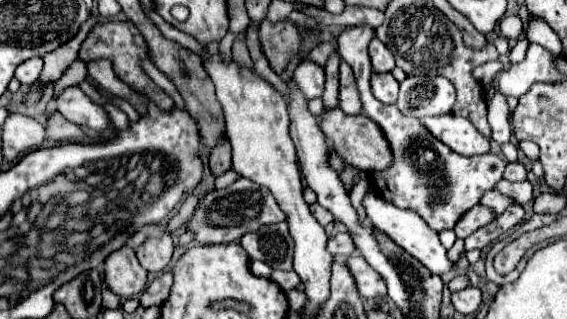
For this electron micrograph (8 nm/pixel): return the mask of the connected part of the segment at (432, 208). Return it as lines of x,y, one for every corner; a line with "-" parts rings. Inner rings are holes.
369,26
345,28
337,38
337,48
341,58
351,66
355,74
357,90
363,102
361,114
371,118
381,128
393,152
391,166
379,172
381,184
383,184
381,194
395,206
417,212
433,230
437,232
451,230
461,218
461,214
471,206
475,206
481,200
481,196
487,190
493,190
493,186
501,180
505,170
505,160
495,154
473,156
473,158
461,156
453,152
447,144
439,142
417,118
407,118
399,114
397,106
387,106
379,102
373,96
371,84
369,84
373,68
367,54
367,46
373,36
375,34

